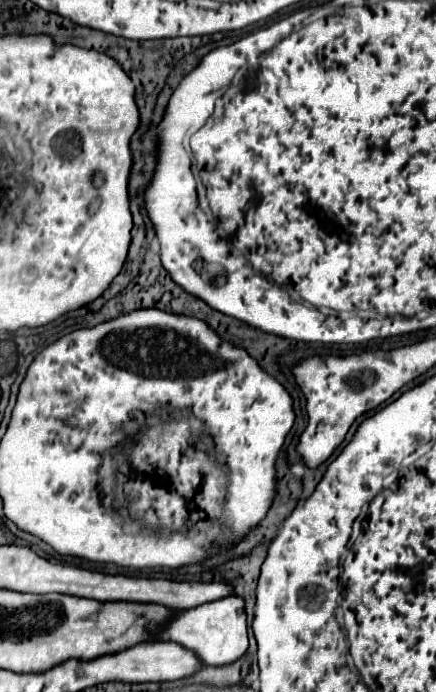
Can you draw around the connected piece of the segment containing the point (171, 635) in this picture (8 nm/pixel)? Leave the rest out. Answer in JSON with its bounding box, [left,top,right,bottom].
[159,595,249,665]

